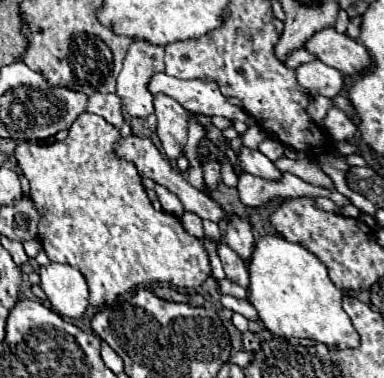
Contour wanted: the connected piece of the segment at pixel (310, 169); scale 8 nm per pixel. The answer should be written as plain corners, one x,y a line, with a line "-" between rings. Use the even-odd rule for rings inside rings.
280,157
276,161
276,167
280,171
290,171
292,175
304,179
306,183
312,183
316,187
324,187
324,189
336,189
332,179
318,167
318,163
312,159
312,157
306,157
306,159
298,159
298,161
292,161
288,157

